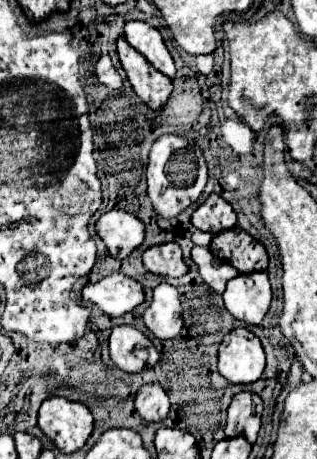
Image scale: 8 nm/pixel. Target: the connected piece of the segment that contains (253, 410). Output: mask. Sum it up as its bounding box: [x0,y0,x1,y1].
[225,391,263,443]

